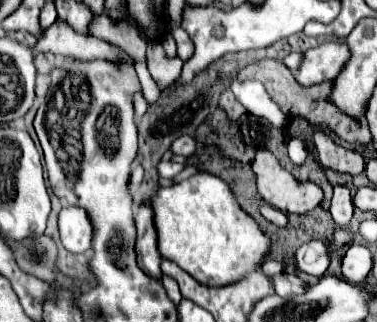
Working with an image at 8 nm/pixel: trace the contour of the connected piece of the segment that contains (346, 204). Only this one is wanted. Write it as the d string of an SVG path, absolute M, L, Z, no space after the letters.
M337 185L333 189L331 199L331 215L339 226L346 226L353 216L354 206L350 189L347 186Z

